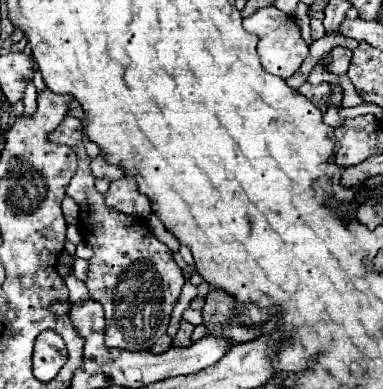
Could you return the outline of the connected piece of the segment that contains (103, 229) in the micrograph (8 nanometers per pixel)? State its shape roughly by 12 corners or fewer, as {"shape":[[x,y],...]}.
{"shape":[[82,122],[70,146],[86,288],[106,310],[106,346],[146,352],[184,286],[168,246],[94,190]]}

